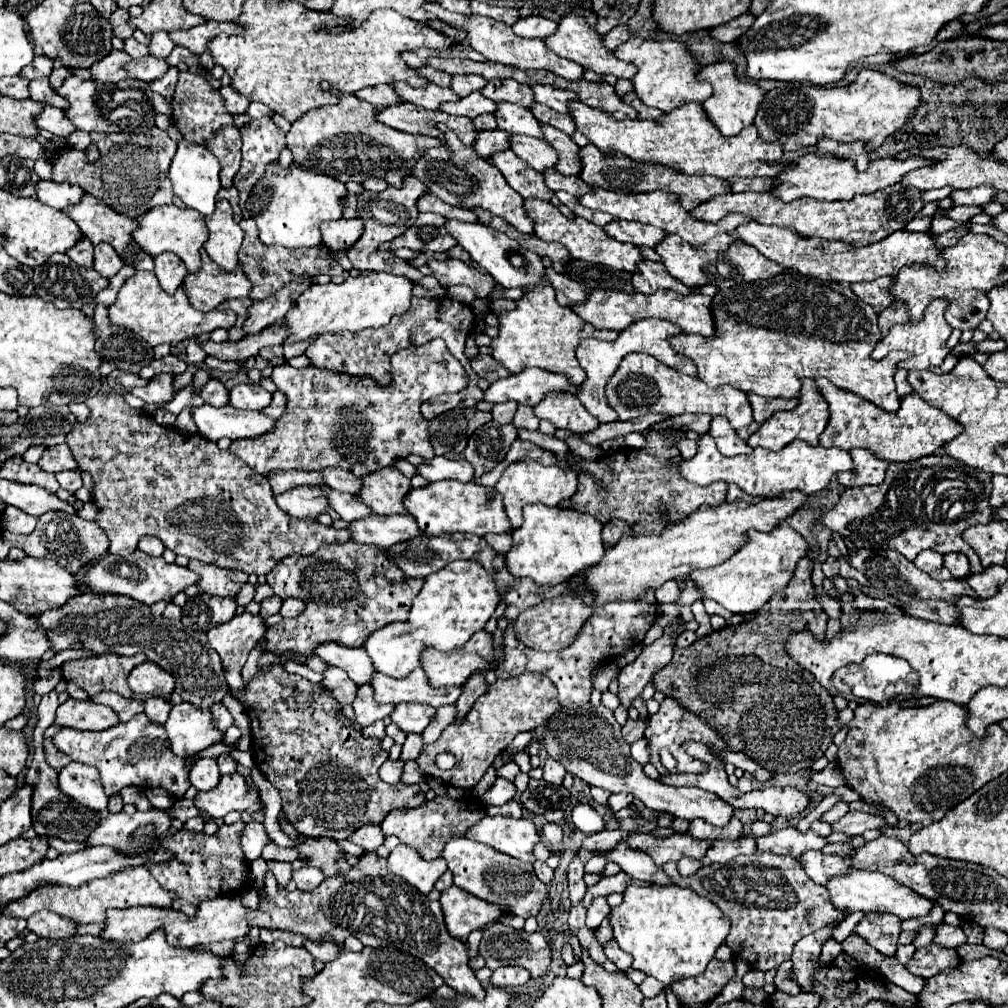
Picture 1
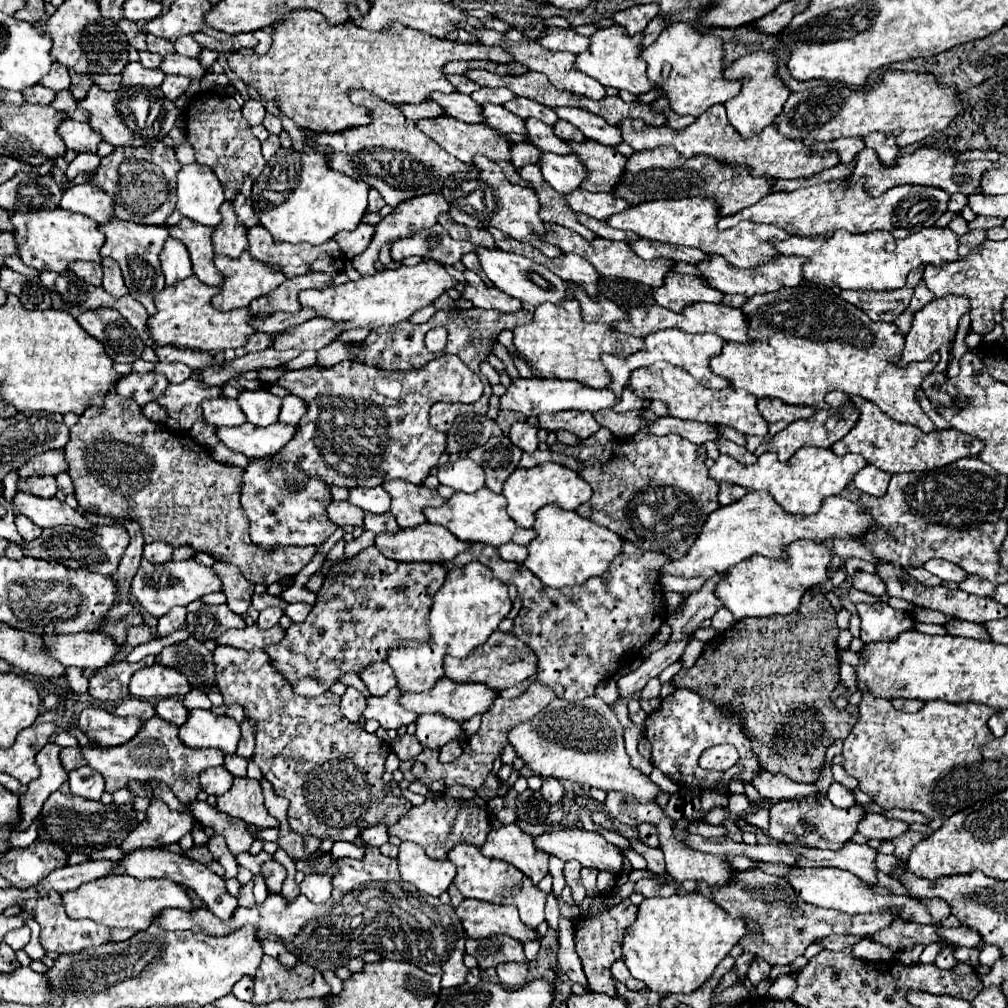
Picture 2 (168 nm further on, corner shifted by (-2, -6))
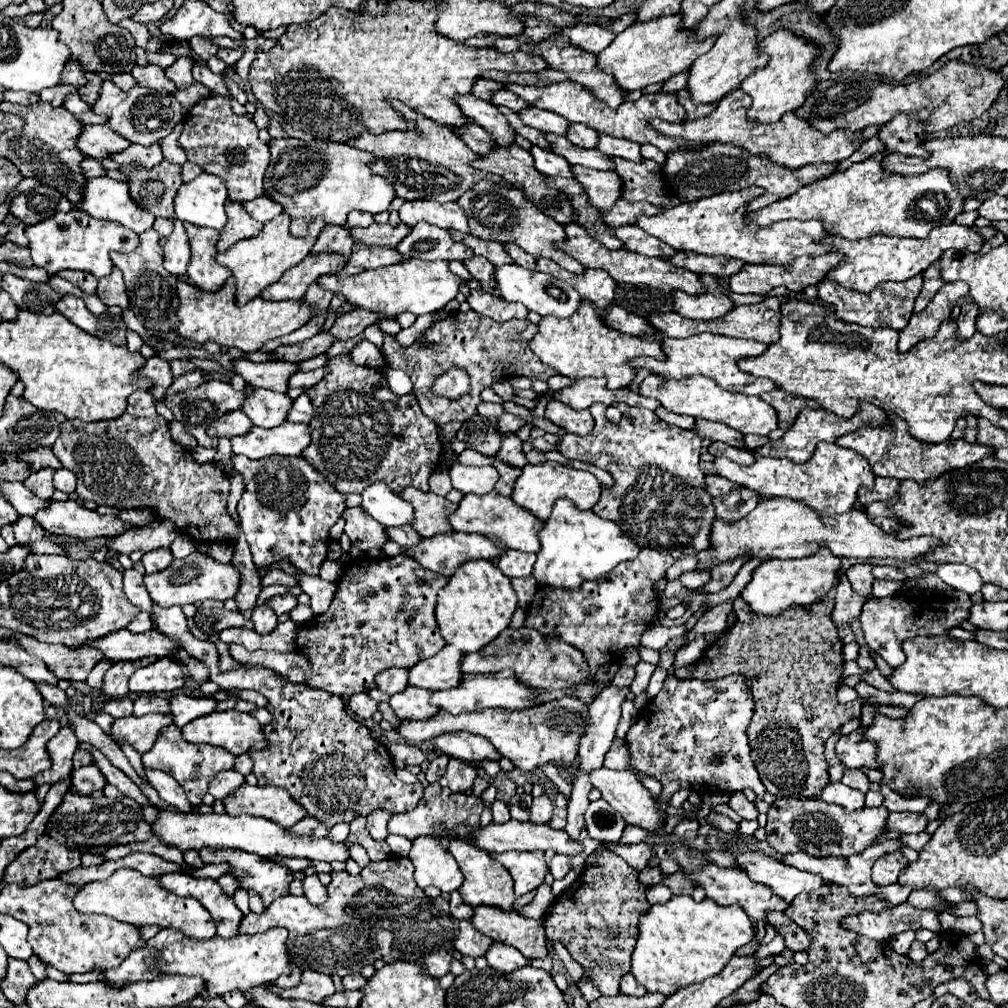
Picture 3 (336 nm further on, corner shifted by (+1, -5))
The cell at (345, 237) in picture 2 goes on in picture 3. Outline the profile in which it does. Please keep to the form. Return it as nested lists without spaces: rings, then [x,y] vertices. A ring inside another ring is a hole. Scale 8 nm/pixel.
[[[373,223],[365,229],[357,227],[351,231],[351,237],[355,243],[365,243],[365,245],[387,245],[387,247],[397,247],[401,243],[401,239],[405,239],[409,235],[411,227],[405,225],[405,223],[399,223],[397,227],[385,223],[385,225],[379,225],[379,223]]]

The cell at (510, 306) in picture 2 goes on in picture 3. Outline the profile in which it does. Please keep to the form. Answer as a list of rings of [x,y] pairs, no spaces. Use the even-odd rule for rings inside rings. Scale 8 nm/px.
[[[483,289],[471,291],[467,301],[475,313],[497,319],[499,323],[509,319],[525,319],[529,315],[529,311],[521,303],[509,303],[503,297],[495,297]]]

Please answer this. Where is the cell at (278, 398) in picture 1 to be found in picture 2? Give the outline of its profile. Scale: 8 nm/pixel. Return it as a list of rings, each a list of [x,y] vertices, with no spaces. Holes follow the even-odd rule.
[[[292,394],[282,398],[282,408],[280,408],[280,416],[278,420],[284,424],[296,424],[304,414],[304,402]]]

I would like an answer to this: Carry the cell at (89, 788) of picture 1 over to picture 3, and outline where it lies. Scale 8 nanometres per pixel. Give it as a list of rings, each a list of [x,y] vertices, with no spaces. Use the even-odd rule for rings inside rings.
[[[93,763],[87,765],[87,767],[81,767],[77,771],[73,771],[71,779],[73,779],[73,787],[81,795],[91,795],[95,789],[103,789],[107,785],[103,773]]]

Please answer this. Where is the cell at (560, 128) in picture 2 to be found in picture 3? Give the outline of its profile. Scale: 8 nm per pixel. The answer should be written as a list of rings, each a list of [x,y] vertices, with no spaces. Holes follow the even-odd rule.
[[[571,123],[569,125],[569,135],[567,139],[577,145],[577,147],[585,147],[585,149],[595,149],[599,143],[599,135],[591,129],[591,127],[581,127],[581,123]]]

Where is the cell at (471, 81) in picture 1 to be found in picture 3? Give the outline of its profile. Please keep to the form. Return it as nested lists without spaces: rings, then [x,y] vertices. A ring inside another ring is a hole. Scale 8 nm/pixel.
[[[501,89],[501,91],[493,93],[493,105],[497,105],[497,107],[503,105],[503,107],[515,111],[515,113],[519,113],[523,107],[525,107],[525,109],[529,107],[529,103],[525,103],[525,99],[521,99],[519,95],[515,95],[515,93],[509,91],[509,89]]]

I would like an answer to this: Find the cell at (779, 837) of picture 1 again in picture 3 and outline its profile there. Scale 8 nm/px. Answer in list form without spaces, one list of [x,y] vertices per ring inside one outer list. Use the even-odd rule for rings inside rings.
[[[889,853],[875,861],[873,865],[873,883],[875,885],[891,885],[897,883],[899,873],[907,867],[907,859],[901,853]]]

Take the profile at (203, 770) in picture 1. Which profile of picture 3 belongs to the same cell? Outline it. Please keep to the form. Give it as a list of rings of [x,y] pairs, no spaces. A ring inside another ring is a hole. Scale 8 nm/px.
[[[221,771],[221,775],[215,775],[213,783],[209,783],[209,793],[215,799],[223,801],[223,799],[231,797],[237,791],[237,787],[241,787],[243,781],[245,781],[245,777],[237,771]]]

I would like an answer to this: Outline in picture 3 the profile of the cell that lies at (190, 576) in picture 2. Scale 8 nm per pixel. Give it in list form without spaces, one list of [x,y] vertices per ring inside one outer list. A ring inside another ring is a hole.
[[[193,551],[183,559],[175,559],[175,563],[165,571],[159,571],[157,575],[145,575],[145,587],[155,603],[159,603],[161,607],[173,607],[205,599],[231,599],[239,589],[239,579],[241,573],[233,563],[221,563],[201,551]]]

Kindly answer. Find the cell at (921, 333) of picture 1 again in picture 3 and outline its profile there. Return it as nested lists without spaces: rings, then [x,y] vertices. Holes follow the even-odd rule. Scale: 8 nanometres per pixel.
[[[963,281],[943,285],[931,299],[931,303],[921,313],[915,313],[909,319],[909,325],[903,331],[899,331],[899,351],[909,351],[915,343],[933,339],[939,331],[939,325],[949,319],[957,299],[967,293],[969,287]]]

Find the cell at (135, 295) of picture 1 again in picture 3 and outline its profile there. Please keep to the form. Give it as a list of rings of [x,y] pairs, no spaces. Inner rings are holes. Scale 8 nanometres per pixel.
[[[233,277],[227,279],[227,283],[221,287],[221,291],[209,295],[197,289],[189,283],[179,283],[179,319],[181,325],[177,327],[177,333],[189,341],[205,343],[215,341],[219,345],[227,347],[239,347],[245,353],[255,353],[263,347],[265,341],[283,337],[287,333],[293,333],[295,329],[303,327],[307,321],[311,321],[313,311],[309,305],[305,305],[303,299],[299,301],[265,301],[263,297],[251,299],[247,305],[237,305],[235,293],[233,293]]]

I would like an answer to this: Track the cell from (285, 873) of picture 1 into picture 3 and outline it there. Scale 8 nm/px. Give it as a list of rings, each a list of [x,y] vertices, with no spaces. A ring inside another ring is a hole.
[[[199,851],[203,863],[229,863],[229,875],[235,875],[239,887],[249,891],[253,889],[263,899],[263,905],[269,907],[277,897],[289,893],[289,883],[293,873],[271,859],[261,859],[259,855],[245,851]]]

